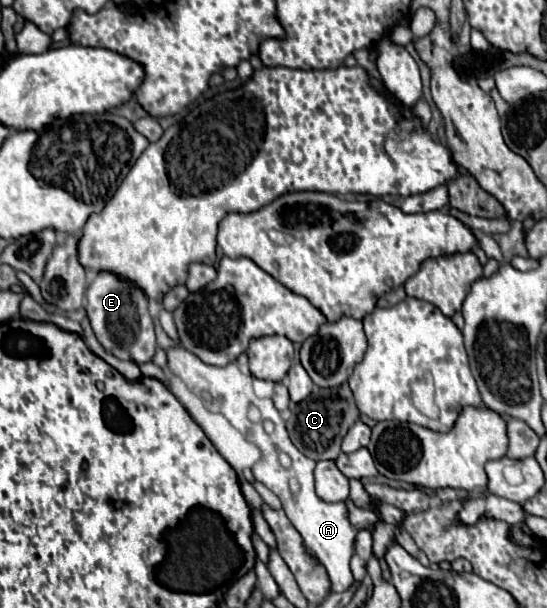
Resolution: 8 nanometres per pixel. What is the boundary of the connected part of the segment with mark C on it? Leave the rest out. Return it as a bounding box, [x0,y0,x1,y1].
[287,383,359,459]

